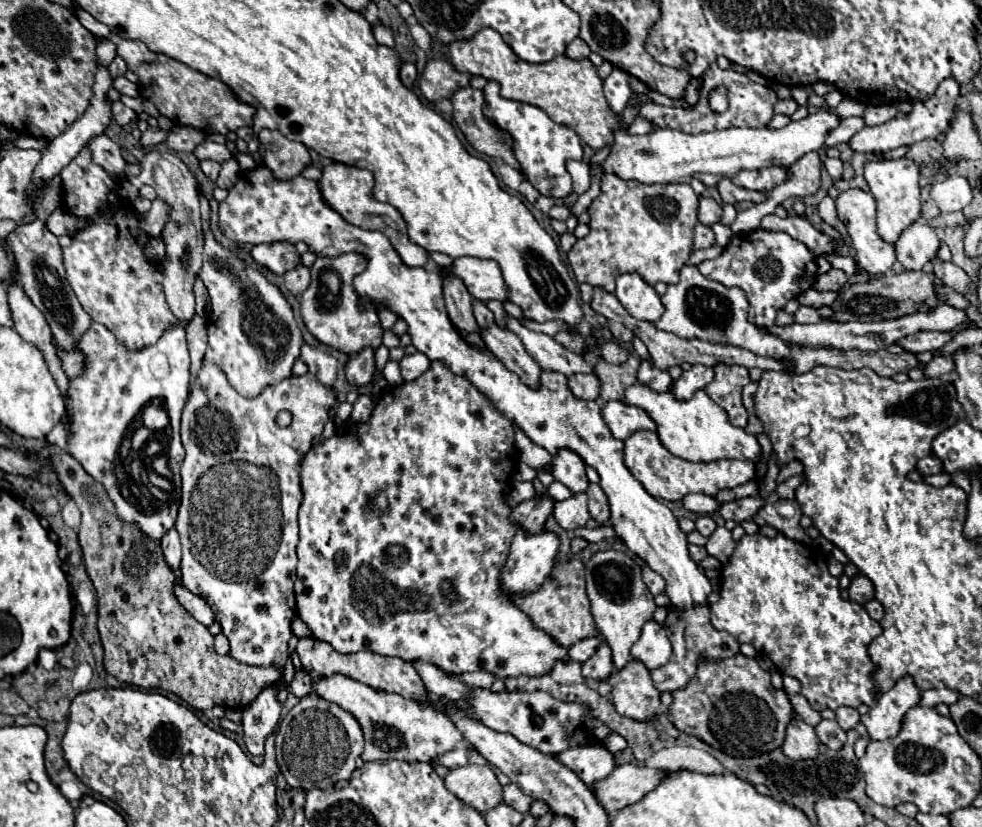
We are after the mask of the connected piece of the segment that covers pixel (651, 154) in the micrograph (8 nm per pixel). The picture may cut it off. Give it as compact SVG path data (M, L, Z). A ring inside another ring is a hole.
M819 109L813 115L807 115L801 121L791 121L783 129L721 129L713 133L699 133L699 135L687 135L675 129L657 129L647 135L629 135L623 131L615 131L615 143L611 147L611 153L605 159L605 173L615 173L622 179L637 179L640 183L689 183L693 177L703 181L705 185L715 187L717 181L725 177L733 177L743 169L763 169L771 165L791 165L797 159L801 159L809 151L819 151L825 143L827 133L839 125L839 117L835 117L829 109Z

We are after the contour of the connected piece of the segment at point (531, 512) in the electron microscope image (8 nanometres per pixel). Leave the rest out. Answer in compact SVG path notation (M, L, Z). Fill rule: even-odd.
M545 495L541 499L523 501L511 509L511 521L517 527L523 527L523 531L527 531L527 535L533 535L535 531L543 529L547 517L551 515L551 509L553 509L553 499L549 495Z

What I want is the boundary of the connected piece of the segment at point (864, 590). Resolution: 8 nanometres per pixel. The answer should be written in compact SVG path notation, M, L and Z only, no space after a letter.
M855 575L851 579L851 585L849 585L849 599L851 601L865 605L869 599L873 599L873 595L875 595L873 583L865 575Z

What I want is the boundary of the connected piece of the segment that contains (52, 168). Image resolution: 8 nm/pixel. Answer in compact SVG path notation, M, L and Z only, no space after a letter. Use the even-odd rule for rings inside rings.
M99 65L97 75L95 75L95 85L93 85L91 107L85 111L85 115L83 115L79 121L75 121L67 131L63 131L63 135L59 135L59 137L55 137L53 141L49 141L49 147L47 147L47 151L43 153L43 159L39 161L39 165L37 165L37 169L35 169L35 179L39 179L39 181L49 181L49 179L55 177L57 173L61 173L61 169L87 145L87 141L89 141L91 137L105 133L105 127L107 127L109 121L111 121L111 103L105 99L105 93L111 89L111 83L113 83L113 81L111 81L111 77L109 77L107 67Z

